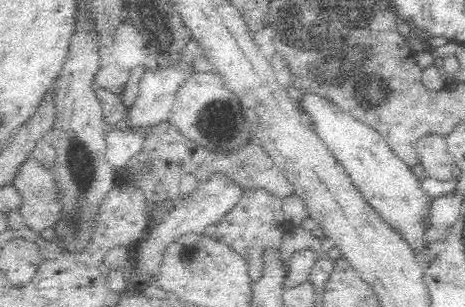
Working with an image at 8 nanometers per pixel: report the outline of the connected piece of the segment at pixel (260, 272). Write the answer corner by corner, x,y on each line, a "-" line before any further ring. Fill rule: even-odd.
252,187
243,189
238,202
215,225
214,237
226,240
230,248
234,248
246,259
251,284
256,284
266,272
264,260
268,254
281,261
280,248
284,234
292,232
296,227
292,221
286,219
282,199
276,198
266,189

